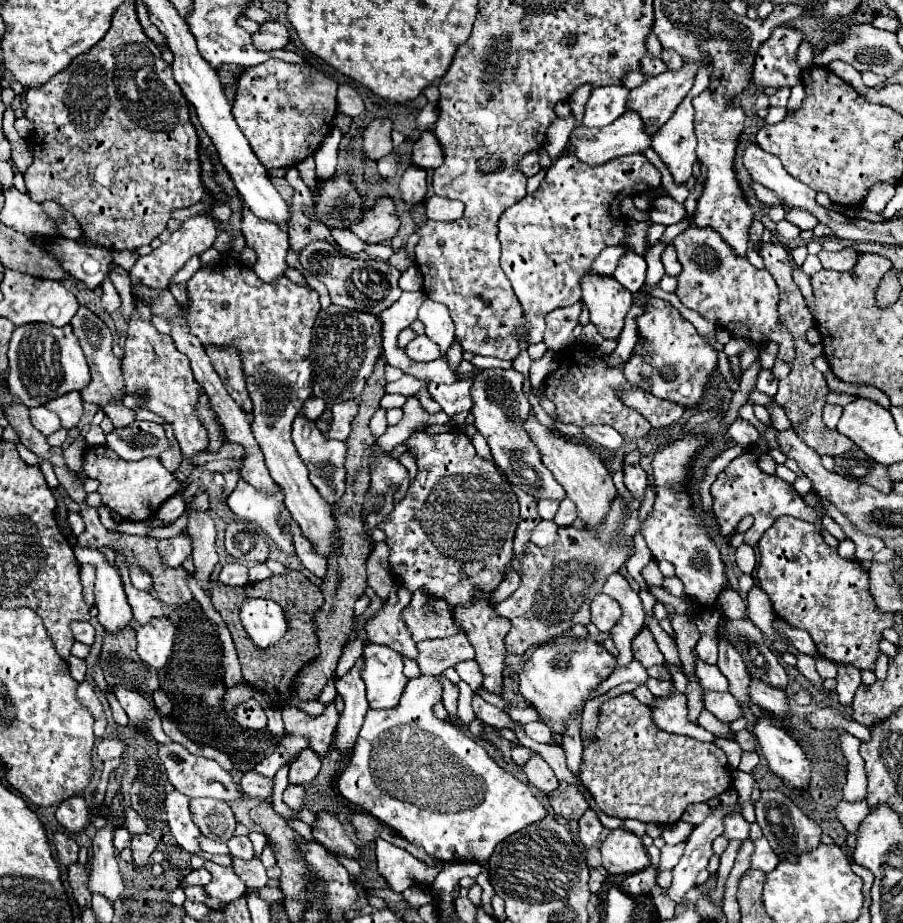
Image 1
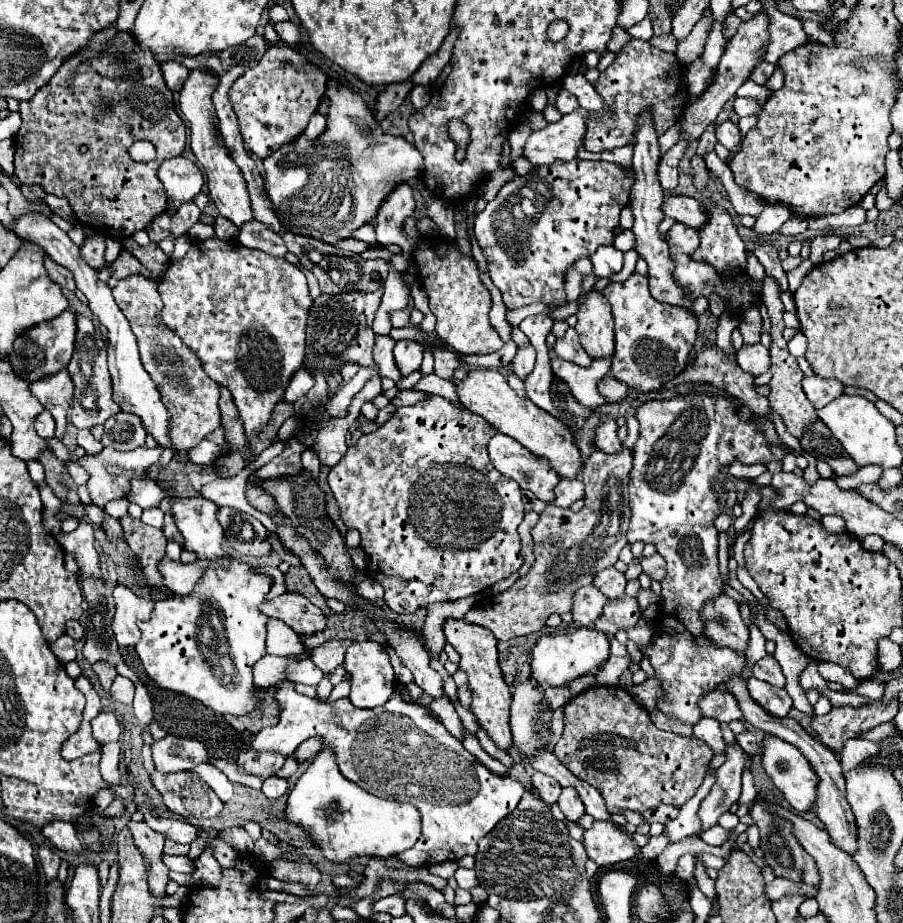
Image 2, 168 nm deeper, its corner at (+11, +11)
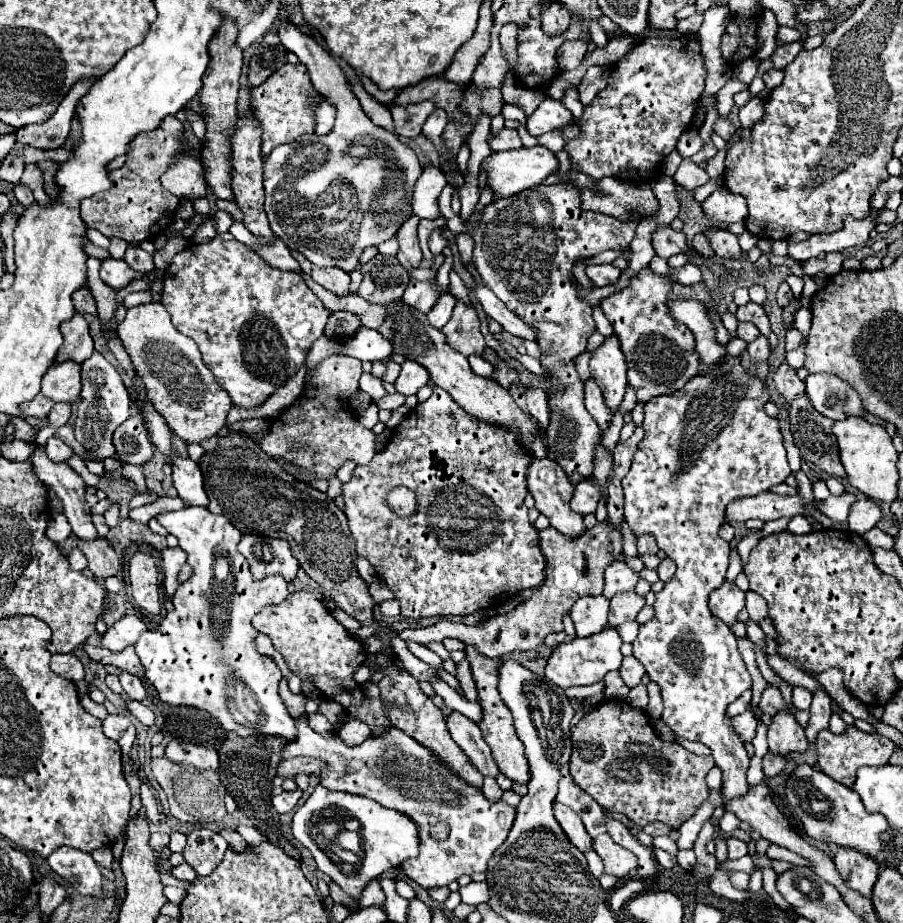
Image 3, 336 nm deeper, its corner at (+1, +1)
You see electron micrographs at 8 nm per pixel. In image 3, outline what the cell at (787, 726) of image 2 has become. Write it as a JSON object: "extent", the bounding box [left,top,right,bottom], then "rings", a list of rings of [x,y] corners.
{"extent":[834,848,878,898],"rings":[[[838,848],[834,864],[850,890],[856,890],[866,898],[872,896],[874,880],[878,878],[878,864],[874,864],[874,860],[866,860],[860,852]]]}

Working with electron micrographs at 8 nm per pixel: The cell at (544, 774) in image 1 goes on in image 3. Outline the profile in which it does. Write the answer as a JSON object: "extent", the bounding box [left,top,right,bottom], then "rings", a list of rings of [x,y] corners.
{"extent":[554,802,592,852],"rings":[[[554,802],[554,814],[556,814],[556,820],[560,822],[562,830],[566,832],[566,838],[572,842],[572,846],[576,846],[580,852],[588,852],[592,848],[592,838],[588,836],[580,816],[574,814],[572,808],[566,808],[558,802]]]}

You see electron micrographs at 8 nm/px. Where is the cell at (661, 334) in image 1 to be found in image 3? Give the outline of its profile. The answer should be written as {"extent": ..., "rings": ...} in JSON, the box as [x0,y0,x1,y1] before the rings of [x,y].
{"extent":[600,266,732,402],"rings":[[[650,266],[642,268],[626,288],[610,294],[600,302],[604,316],[610,320],[614,334],[620,340],[620,348],[626,356],[628,366],[628,384],[634,386],[638,402],[676,392],[694,374],[698,374],[700,356],[696,352],[694,334],[670,316],[668,302],[672,299],[698,300],[707,309],[708,316],[715,318],[717,341],[726,346],[732,340],[732,334],[723,326],[720,317],[714,311],[710,292],[704,282],[692,286],[674,284],[666,276],[652,272]]]}

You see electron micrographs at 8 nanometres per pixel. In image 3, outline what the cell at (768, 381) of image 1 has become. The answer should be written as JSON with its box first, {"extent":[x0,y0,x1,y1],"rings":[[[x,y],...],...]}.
{"extent":[748,336,770,362],"rings":[[[758,336],[758,338],[754,338],[754,340],[748,344],[748,352],[750,352],[750,356],[752,356],[754,362],[766,360],[768,354],[770,354],[768,338],[766,338],[766,336]]]}

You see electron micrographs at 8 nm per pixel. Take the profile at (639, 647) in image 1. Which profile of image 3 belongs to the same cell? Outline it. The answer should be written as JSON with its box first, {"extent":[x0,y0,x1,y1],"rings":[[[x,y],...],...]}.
{"extent":[608,592,644,628],"rings":[[[618,592],[610,600],[610,614],[608,614],[608,626],[618,628],[620,624],[634,620],[640,608],[644,606],[644,596],[632,592]]]}

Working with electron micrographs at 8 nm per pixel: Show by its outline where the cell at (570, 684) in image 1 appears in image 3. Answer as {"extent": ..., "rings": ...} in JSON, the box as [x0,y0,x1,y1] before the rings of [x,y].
{"extent":[546,626,622,688],"rings":[[[610,626],[588,638],[574,638],[570,642],[564,642],[558,648],[554,648],[546,666],[546,678],[560,688],[596,684],[606,676],[606,672],[620,668],[620,662],[622,662],[620,646],[622,646],[622,638],[618,630]]]}

